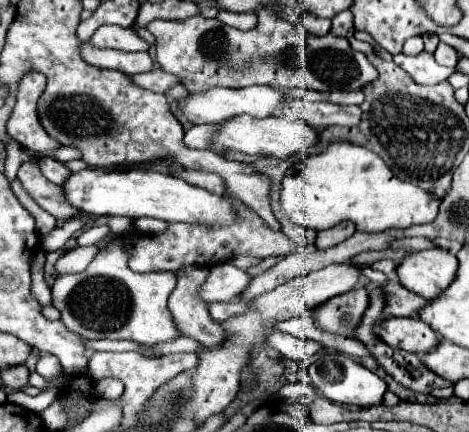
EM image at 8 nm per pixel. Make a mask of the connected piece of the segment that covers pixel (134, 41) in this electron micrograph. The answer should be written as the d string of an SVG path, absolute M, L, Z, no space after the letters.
M102 26L92 34L88 42L100 50L112 48L122 52L146 52L150 48L148 42L144 42L132 28L120 28L120 26Z

